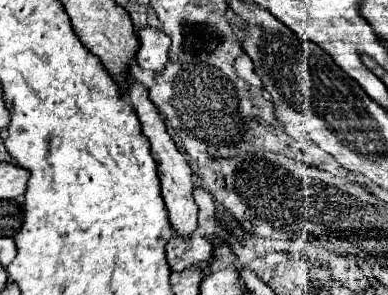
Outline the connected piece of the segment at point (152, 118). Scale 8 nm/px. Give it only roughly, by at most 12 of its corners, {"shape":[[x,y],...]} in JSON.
{"shape":[[128,80],[142,134],[158,168],[174,232],[196,228],[192,170],[166,132],[148,90]]}

